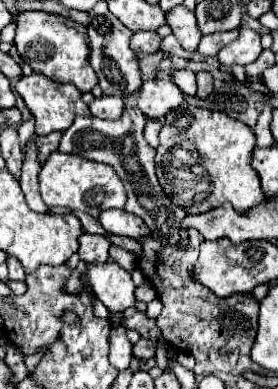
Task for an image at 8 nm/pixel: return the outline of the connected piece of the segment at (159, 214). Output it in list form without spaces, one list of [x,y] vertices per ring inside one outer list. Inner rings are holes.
[[[126,106],[118,120],[78,116],[78,120],[74,120],[74,124],[62,134],[58,150],[66,154],[76,154],[94,162],[110,164],[120,176],[128,194],[124,210],[140,216],[150,228],[150,236],[156,238],[160,244],[176,244],[180,238],[180,224],[186,212],[184,208],[174,204],[158,184],[158,178],[154,172],[156,150],[144,138],[144,122],[146,122],[144,114],[132,106]]]

